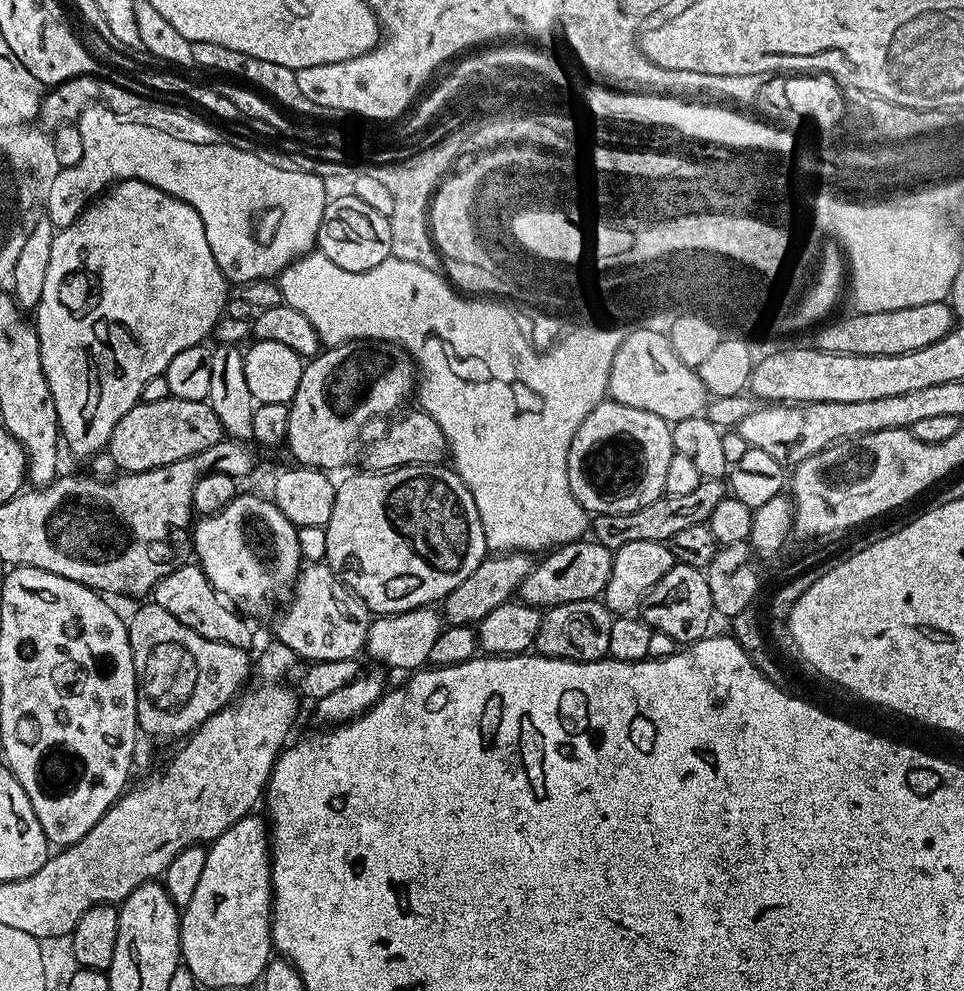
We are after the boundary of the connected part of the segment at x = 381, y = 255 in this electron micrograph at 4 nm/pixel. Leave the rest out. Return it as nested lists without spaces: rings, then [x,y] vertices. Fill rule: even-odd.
[[[345,194],[329,199],[324,208],[322,226],[316,235],[319,251],[324,253],[334,266],[342,266],[347,272],[370,272],[383,260],[391,257],[391,222],[384,212],[366,206],[354,195]]]

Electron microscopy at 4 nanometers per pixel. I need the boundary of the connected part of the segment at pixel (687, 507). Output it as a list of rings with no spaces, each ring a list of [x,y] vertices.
[[[701,479],[700,485],[690,494],[665,494],[650,502],[650,506],[642,506],[633,512],[593,515],[590,522],[600,524],[602,536],[598,537],[598,534],[590,536],[602,546],[613,550],[626,546],[626,542],[666,542],[674,538],[674,534],[687,530],[689,526],[706,524],[710,514],[714,514],[714,508],[718,506],[718,502],[724,500],[725,495],[726,484],[723,479]]]

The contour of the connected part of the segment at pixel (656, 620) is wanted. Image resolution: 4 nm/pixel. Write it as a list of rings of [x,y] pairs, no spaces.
[[[679,562],[670,570],[670,574],[666,574],[666,578],[662,578],[662,582],[649,590],[642,605],[642,619],[653,630],[670,634],[670,638],[674,638],[680,646],[703,640],[709,635],[708,623],[712,618],[714,619],[713,604],[705,573],[699,568]]]

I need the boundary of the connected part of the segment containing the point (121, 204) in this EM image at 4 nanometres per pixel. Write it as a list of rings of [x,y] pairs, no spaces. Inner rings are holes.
[[[122,180],[119,181],[115,186],[109,187],[107,191],[103,193],[95,202],[89,203],[88,207],[81,212],[80,216],[75,220],[70,226],[59,229],[54,238],[54,242],[50,246],[50,263],[46,270],[46,279],[42,285],[42,298],[38,302],[38,306],[34,310],[34,327],[36,333],[38,334],[38,342],[40,343],[40,353],[42,354],[42,370],[46,374],[46,382],[50,386],[50,394],[54,394],[54,406],[58,410],[58,422],[60,423],[60,434],[63,443],[76,456],[83,456],[83,458],[89,458],[95,455],[96,452],[105,451],[108,447],[108,443],[111,440],[111,435],[114,433],[114,428],[118,426],[118,420],[122,418],[128,410],[130,410],[134,405],[141,402],[140,395],[142,394],[142,386],[146,386],[146,382],[150,382],[150,378],[155,376],[163,376],[165,370],[170,366],[170,362],[178,354],[182,354],[182,350],[187,348],[193,348],[196,344],[204,344],[205,341],[213,335],[215,326],[219,322],[221,316],[225,315],[226,305],[230,297],[229,281],[224,279],[222,270],[218,270],[218,262],[214,262],[214,254],[210,250],[210,242],[206,242],[206,230],[202,226],[202,218],[198,218],[198,214],[192,207],[190,207],[186,202],[182,202],[178,198],[174,198],[170,194],[166,194],[162,190],[158,190],[154,186],[150,186],[146,182],[141,180]]]

